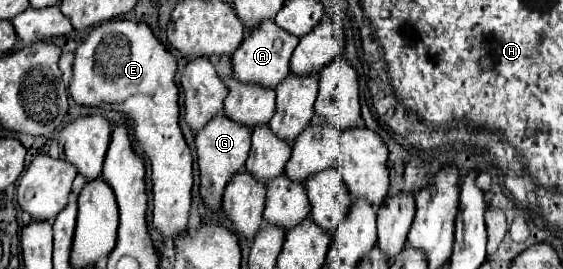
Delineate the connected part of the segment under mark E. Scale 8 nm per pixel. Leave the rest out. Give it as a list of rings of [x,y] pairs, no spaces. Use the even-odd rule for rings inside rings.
[[[107,20],[97,26],[93,26],[85,40],[75,50],[75,62],[71,70],[71,84],[69,92],[75,98],[75,102],[83,104],[97,104],[113,110],[123,110],[125,120],[133,126],[135,138],[143,152],[149,156],[153,174],[153,224],[165,236],[165,242],[173,244],[175,238],[187,228],[189,222],[189,208],[191,208],[191,186],[193,186],[193,158],[191,150],[185,144],[185,138],[179,128],[179,88],[175,84],[175,72],[177,72],[177,60],[167,50],[165,44],[159,42],[159,38],[151,32],[151,28],[145,22],[135,20]]]

